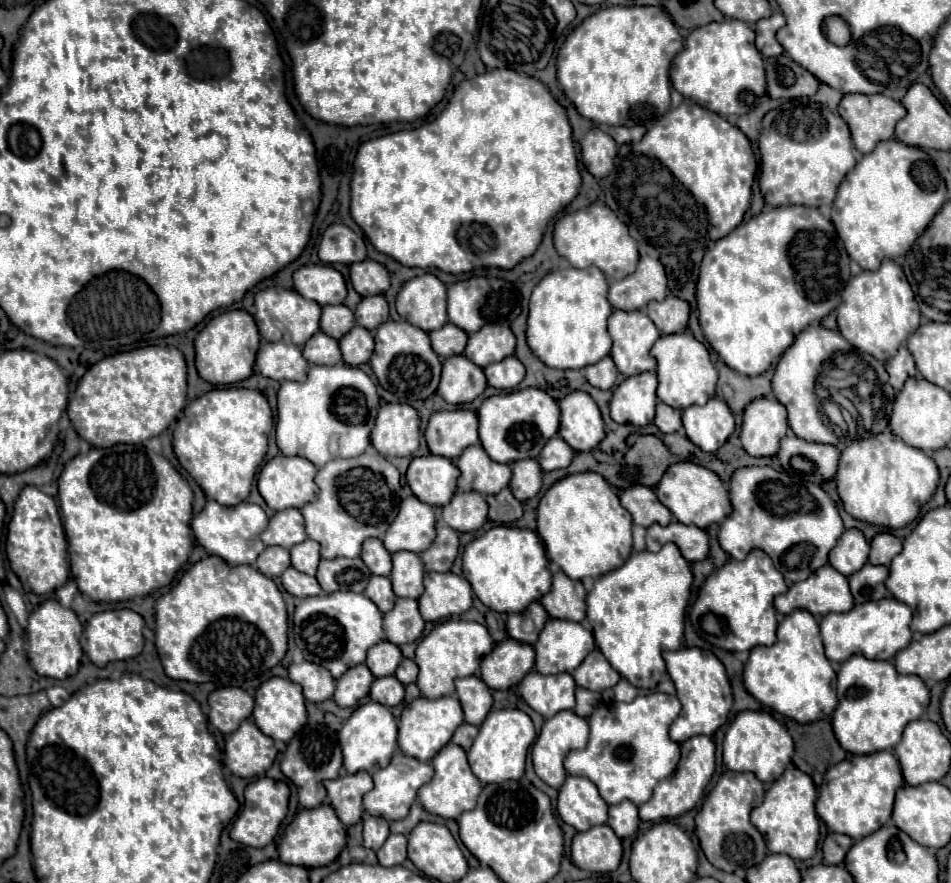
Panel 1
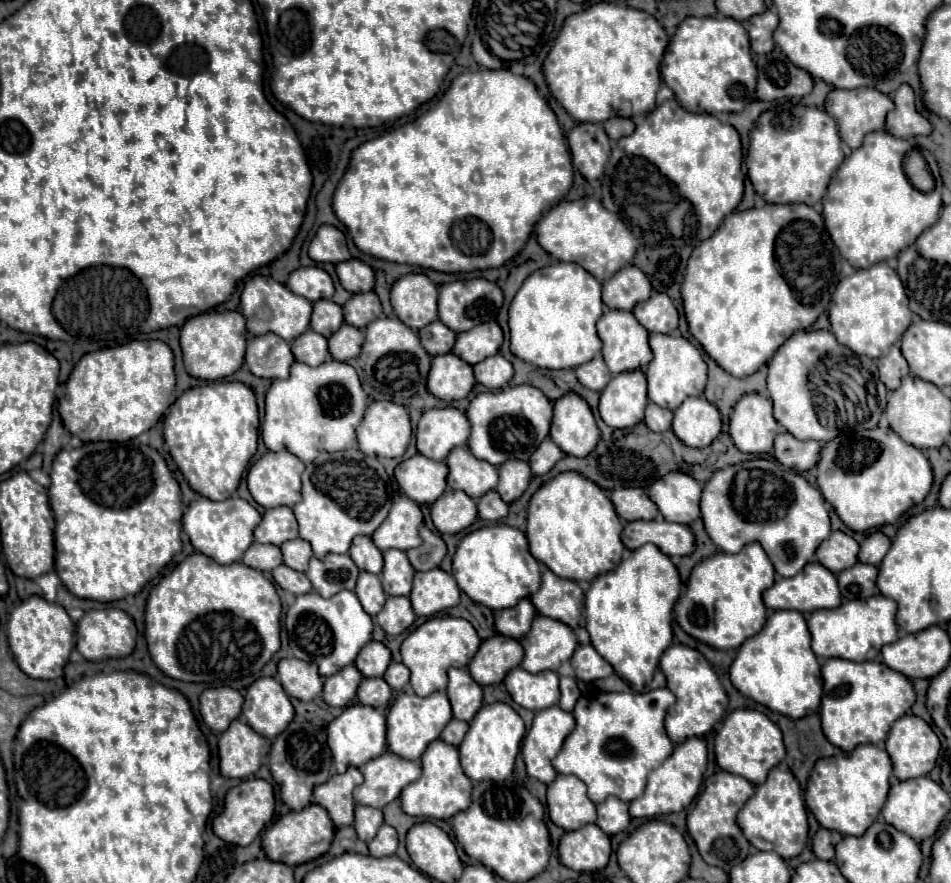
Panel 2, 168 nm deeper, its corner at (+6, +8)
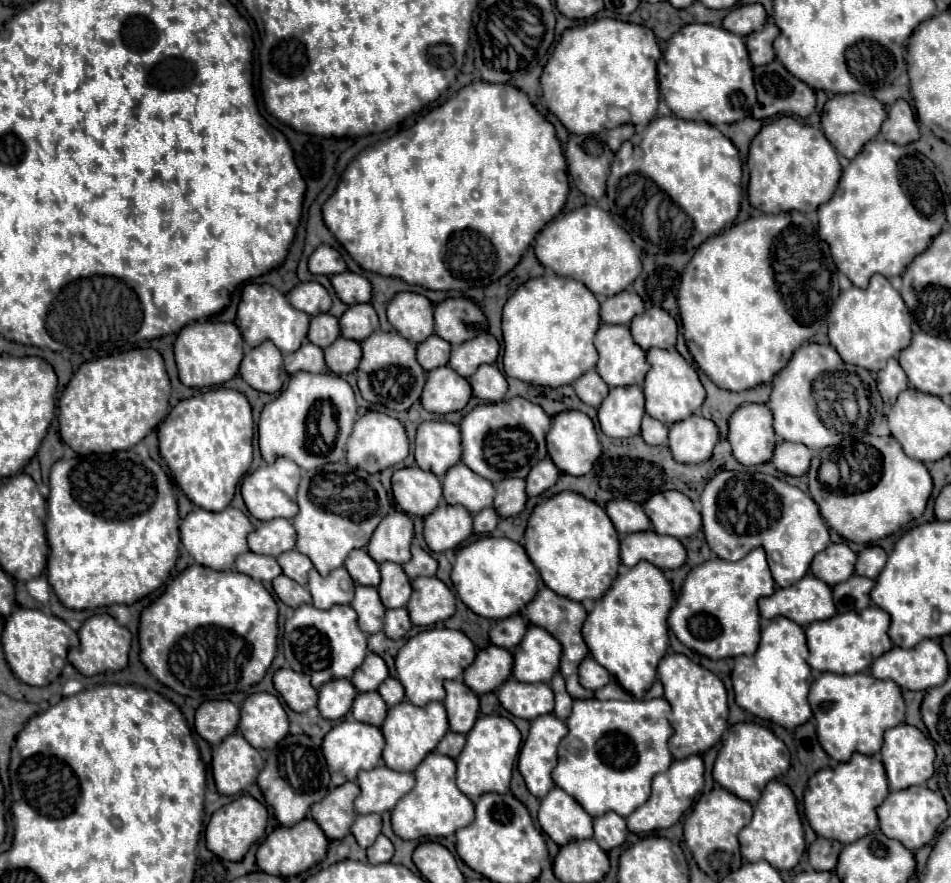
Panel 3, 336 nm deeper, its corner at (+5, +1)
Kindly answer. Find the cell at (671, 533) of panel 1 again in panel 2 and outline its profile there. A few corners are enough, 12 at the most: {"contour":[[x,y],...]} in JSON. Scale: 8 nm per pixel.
{"contour":[[656,520],[628,522],[630,550],[652,542],[668,556],[694,552],[692,530]]}

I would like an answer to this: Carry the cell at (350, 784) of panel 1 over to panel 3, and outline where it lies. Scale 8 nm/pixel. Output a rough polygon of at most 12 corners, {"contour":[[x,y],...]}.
{"contour":[[357,783],[335,787],[311,807],[327,839],[343,839],[355,819]]}

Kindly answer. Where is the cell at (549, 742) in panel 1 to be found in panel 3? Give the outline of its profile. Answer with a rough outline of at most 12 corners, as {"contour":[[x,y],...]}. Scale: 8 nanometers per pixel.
{"contour":[[555,715],[531,721],[519,753],[519,773],[543,799],[567,727]]}

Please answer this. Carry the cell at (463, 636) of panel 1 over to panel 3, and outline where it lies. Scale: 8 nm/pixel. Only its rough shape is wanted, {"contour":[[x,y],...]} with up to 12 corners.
{"contour":[[427,629],[397,653],[409,703],[443,701],[477,655],[453,629]]}

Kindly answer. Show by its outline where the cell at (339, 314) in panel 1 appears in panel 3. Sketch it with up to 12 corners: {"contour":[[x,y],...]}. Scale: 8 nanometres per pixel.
{"contour":[[321,313],[311,317],[307,339],[325,349],[339,337],[339,321]]}

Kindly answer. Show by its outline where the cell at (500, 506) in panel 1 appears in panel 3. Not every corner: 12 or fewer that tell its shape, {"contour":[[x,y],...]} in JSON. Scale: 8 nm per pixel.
{"contour":[[489,509],[473,517],[475,533],[491,533],[497,527],[499,515]]}

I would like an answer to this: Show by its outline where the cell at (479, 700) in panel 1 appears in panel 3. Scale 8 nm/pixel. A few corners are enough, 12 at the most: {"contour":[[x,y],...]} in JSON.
{"contour":[[445,681],[449,729],[467,735],[479,699],[463,681]]}

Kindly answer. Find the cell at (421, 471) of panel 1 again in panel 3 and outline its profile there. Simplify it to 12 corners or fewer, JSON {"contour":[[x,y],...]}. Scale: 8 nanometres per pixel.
{"contour":[[419,467],[397,469],[395,505],[417,517],[441,501],[441,481]]}

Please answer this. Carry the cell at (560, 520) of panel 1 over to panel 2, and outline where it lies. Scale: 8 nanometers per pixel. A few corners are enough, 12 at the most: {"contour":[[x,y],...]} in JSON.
{"contour":[[578,472],[528,504],[530,552],[594,580],[624,552],[610,498]]}

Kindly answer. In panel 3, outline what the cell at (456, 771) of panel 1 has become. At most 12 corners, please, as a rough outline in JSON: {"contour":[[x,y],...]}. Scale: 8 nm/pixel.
{"contour":[[437,751],[391,811],[397,837],[449,837],[475,819]]}

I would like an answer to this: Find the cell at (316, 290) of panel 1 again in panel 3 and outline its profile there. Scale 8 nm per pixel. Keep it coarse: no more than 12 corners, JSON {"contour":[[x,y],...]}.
{"contour":[[315,281],[299,283],[287,297],[307,315],[327,313],[331,297]]}

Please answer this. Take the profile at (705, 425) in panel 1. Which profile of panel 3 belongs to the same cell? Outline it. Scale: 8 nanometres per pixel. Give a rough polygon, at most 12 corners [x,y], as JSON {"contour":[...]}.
{"contour":[[691,415],[669,427],[677,463],[703,463],[717,425]]}

